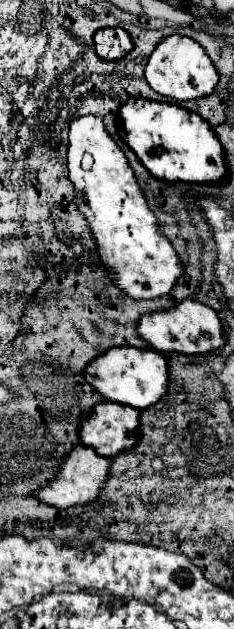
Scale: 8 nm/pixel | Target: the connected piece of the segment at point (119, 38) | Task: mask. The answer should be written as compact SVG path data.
M102 28L94 34L96 54L102 60L120 60L134 46L128 32L122 28Z

